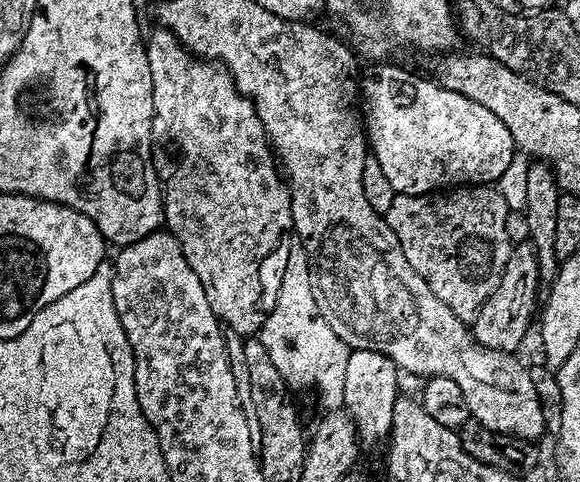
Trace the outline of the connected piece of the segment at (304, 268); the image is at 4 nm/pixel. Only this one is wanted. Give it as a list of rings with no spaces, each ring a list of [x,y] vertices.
[[[293,240],[284,261],[284,274],[280,277],[280,294],[272,314],[263,318],[258,330],[258,340],[270,351],[274,367],[284,376],[289,386],[304,389],[310,385],[316,388],[320,401],[328,411],[336,411],[343,406],[343,384],[346,380],[347,359],[350,349],[330,329],[323,315],[319,313],[316,302],[317,290],[314,288],[314,269],[308,266],[309,250],[305,242]]]

